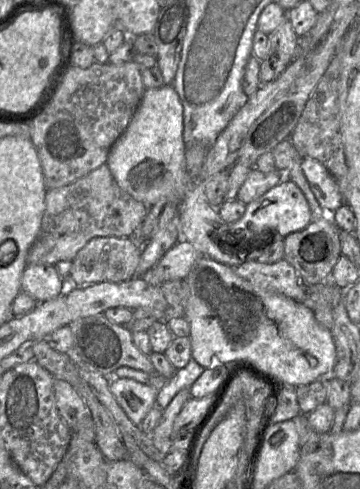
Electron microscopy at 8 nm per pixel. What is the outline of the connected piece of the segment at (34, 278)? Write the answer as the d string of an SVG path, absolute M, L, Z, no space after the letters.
M26 265L21 277L21 291L38 303L52 300L66 291L67 281L61 278L55 265Z

